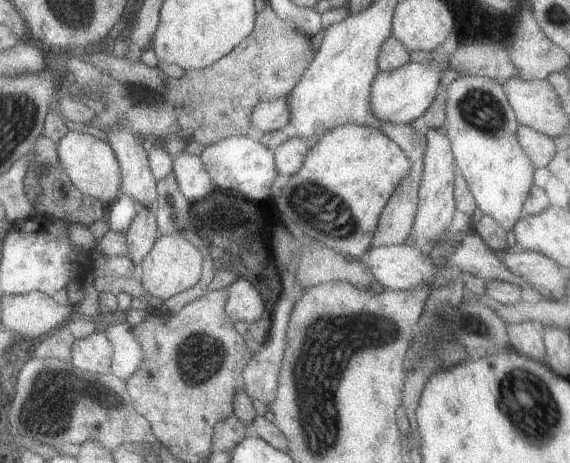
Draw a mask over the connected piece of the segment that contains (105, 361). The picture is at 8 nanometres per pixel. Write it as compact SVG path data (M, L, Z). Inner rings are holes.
M93 333L93 335L87 337L87 339L77 339L77 341L75 341L73 363L75 363L79 369L87 371L87 373L93 373L93 375L97 375L97 373L111 373L111 365L115 363L113 357L115 357L115 345L113 345L113 341L109 339L107 333Z

